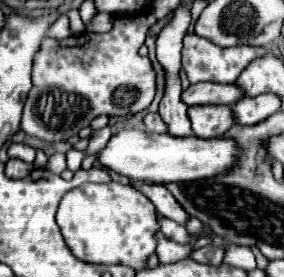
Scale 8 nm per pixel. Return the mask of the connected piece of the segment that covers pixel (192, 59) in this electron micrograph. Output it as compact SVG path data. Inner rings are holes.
M187 33L183 39L183 69L189 77L191 83L201 83L201 81L215 81L215 83L235 83L237 77L241 75L241 71L255 59L263 57L267 53L265 47L251 47L251 45L243 45L243 47L219 47L215 43L211 43L209 39L203 39L195 33Z

